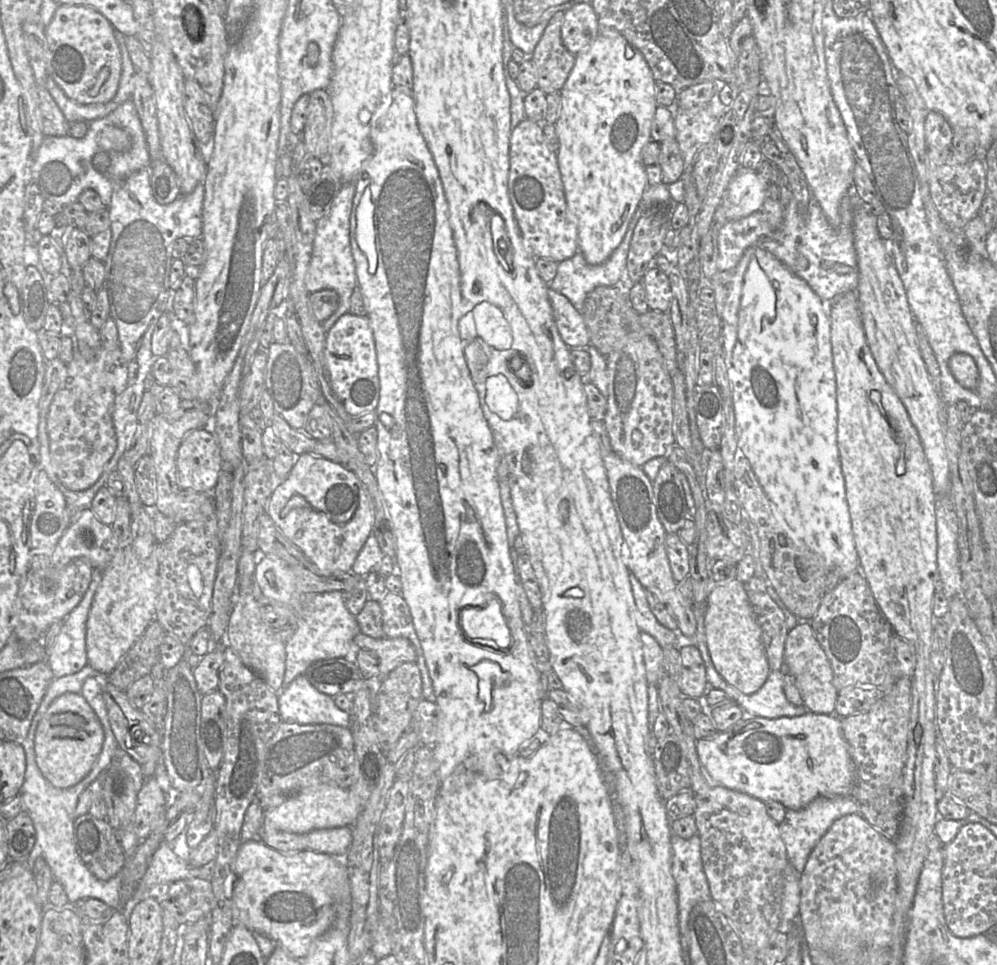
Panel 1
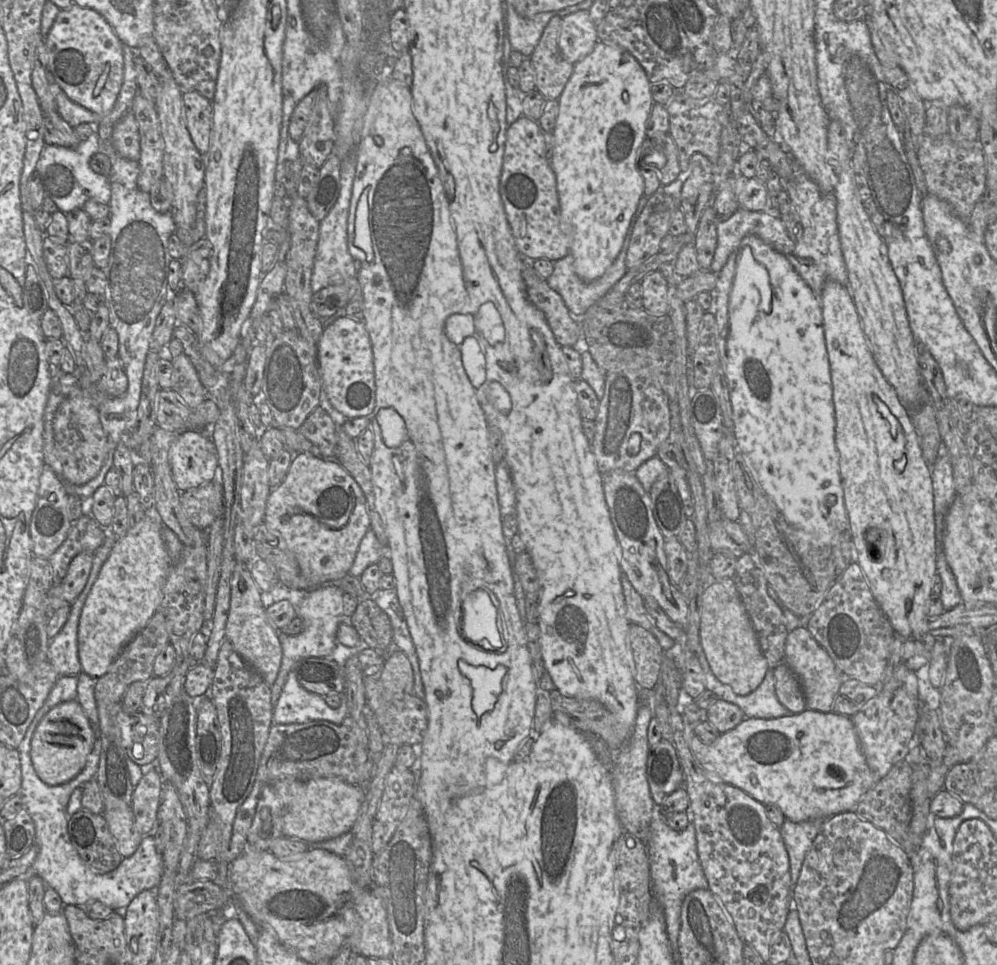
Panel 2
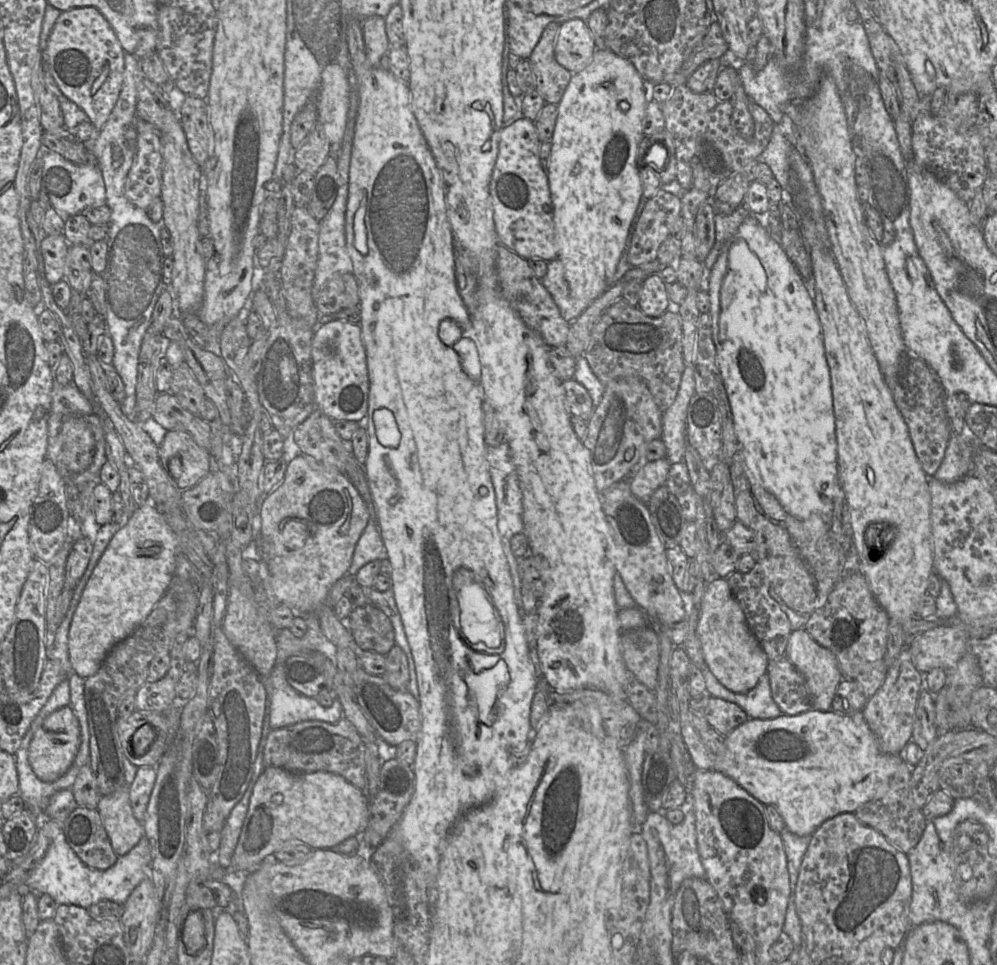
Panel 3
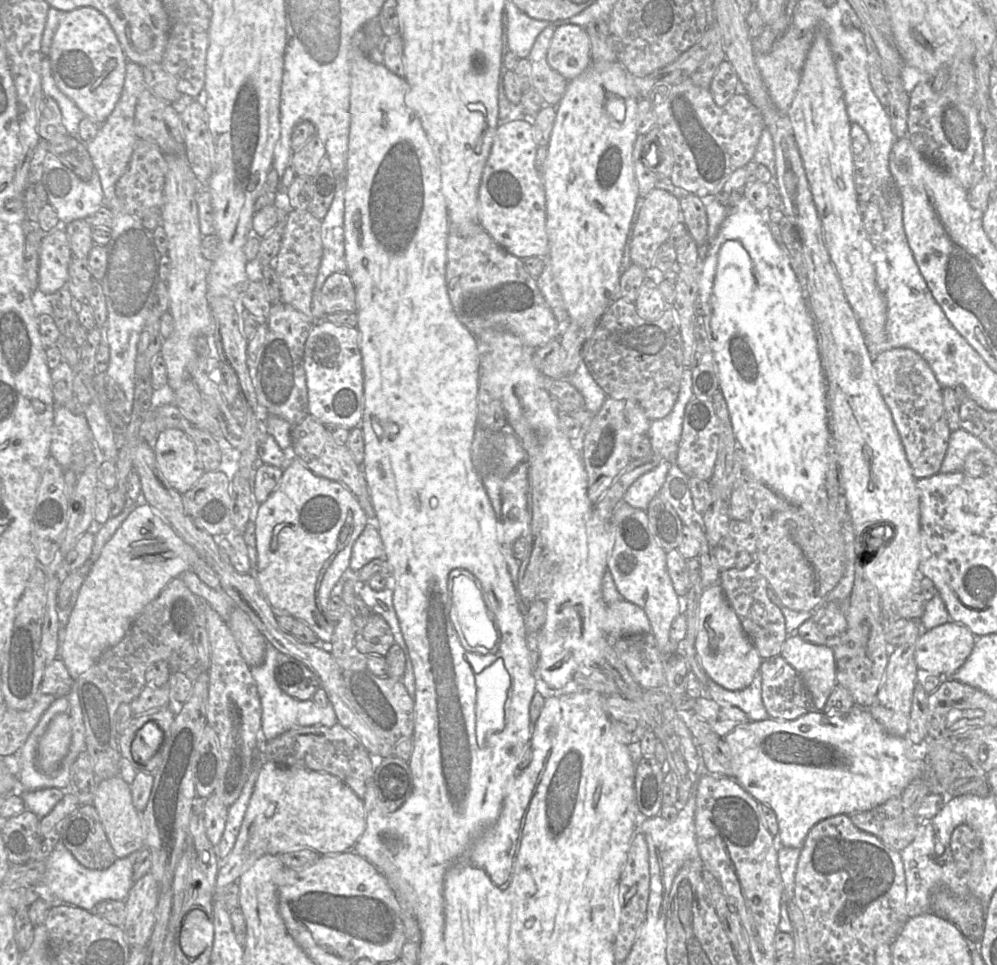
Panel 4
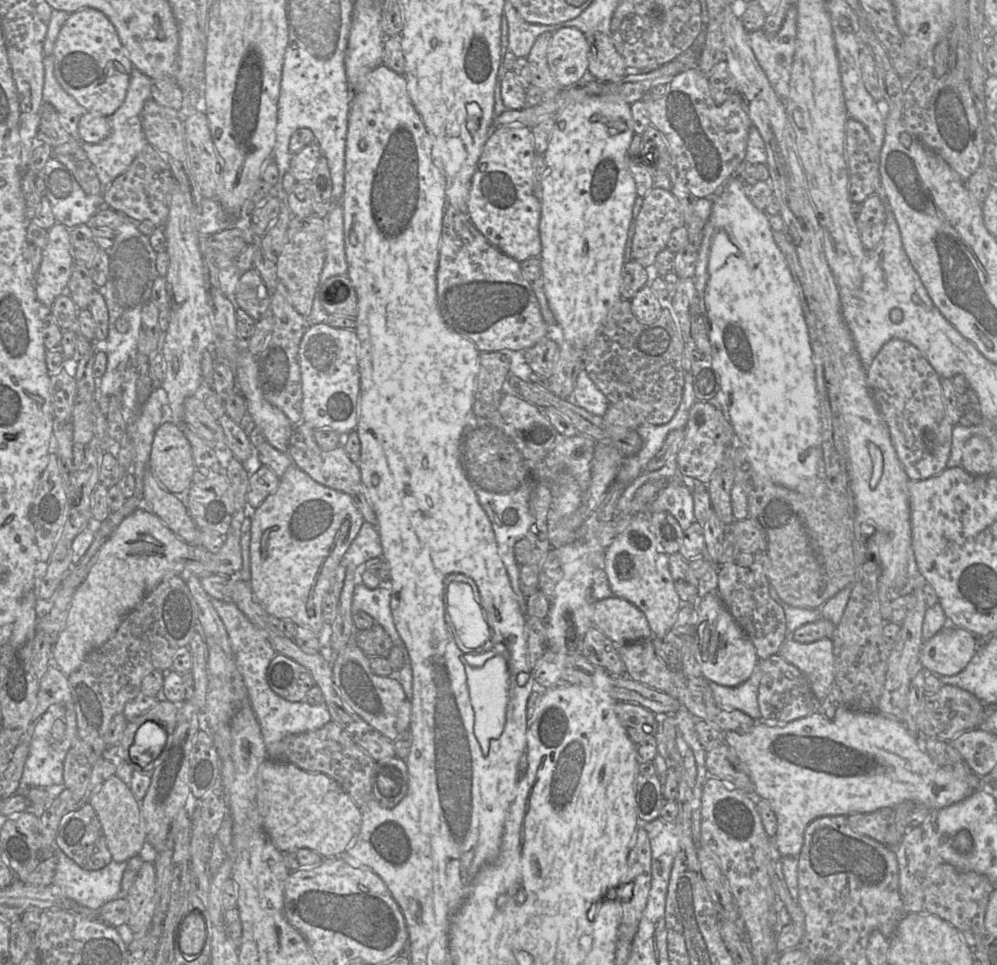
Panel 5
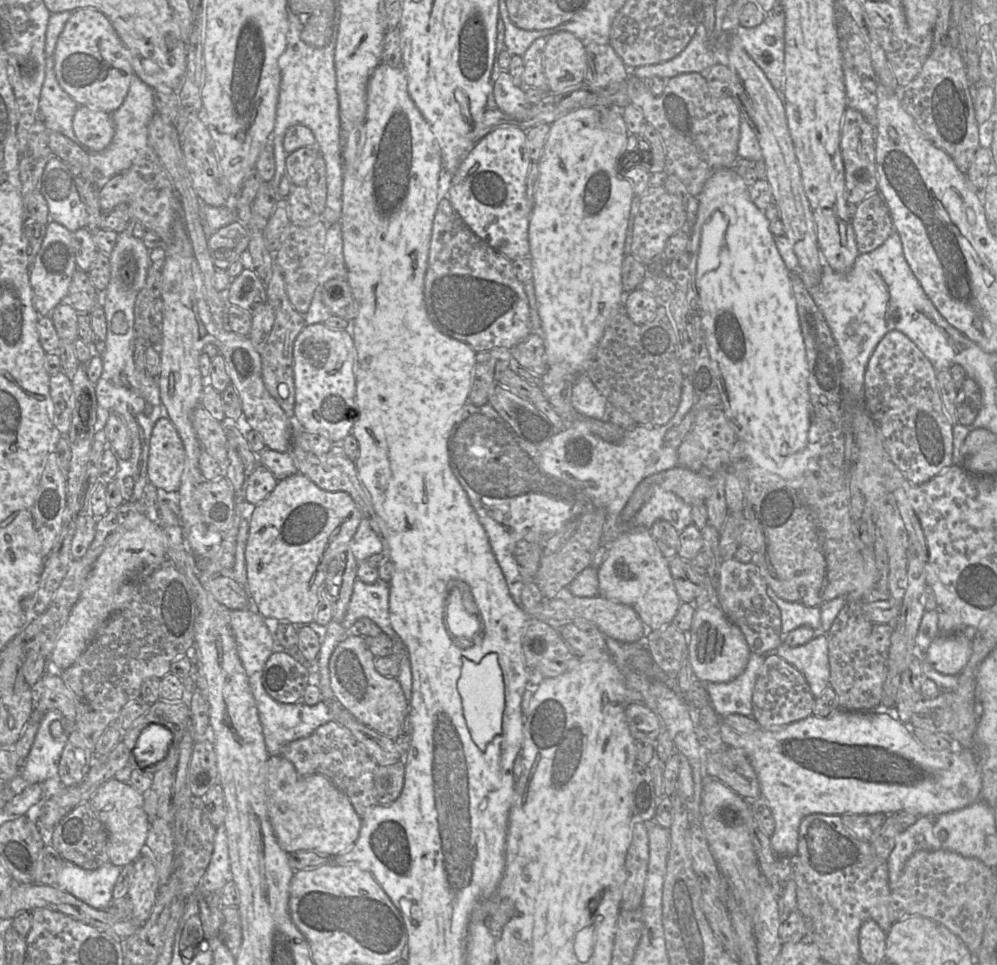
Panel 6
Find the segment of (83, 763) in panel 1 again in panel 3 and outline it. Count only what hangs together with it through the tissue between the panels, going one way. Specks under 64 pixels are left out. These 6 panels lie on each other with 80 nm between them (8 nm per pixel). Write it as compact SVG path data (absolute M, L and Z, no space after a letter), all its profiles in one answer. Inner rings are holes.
M71 706L62 707L42 722L36 730L29 747L29 763L44 782L55 782L62 777L73 764L81 744L81 733L78 719Z

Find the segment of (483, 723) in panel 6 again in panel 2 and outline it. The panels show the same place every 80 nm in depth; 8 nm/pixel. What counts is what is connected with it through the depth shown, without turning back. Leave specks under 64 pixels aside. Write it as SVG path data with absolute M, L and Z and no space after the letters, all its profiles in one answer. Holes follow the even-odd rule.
M464 660L458 661L458 668L462 675L470 680L472 687L472 709L478 717L490 712L499 699L501 684L507 674L507 669L503 665L498 665L495 669L485 666L475 666L468 664Z

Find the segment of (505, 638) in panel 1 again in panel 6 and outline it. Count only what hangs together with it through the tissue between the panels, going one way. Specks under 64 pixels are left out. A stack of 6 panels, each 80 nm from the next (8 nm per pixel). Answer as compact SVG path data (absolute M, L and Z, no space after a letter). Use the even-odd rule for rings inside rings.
M457 587L451 589L447 599L447 622L457 637L470 639L481 631L478 615L466 610L463 593Z

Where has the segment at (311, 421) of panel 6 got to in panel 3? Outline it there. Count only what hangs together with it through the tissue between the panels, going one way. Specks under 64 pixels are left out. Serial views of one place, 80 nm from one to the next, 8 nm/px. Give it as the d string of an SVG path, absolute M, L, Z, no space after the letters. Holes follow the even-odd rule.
M343 320L317 325L312 338L311 358L316 408L334 421L362 422L366 419L370 379L361 326Z

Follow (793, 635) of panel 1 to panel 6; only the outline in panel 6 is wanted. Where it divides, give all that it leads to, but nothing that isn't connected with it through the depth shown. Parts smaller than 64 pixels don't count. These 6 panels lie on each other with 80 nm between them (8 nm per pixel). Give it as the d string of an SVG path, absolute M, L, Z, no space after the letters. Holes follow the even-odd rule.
M817 632L804 645L791 647L783 642L775 653L794 666L805 677L814 698L829 686L830 668L826 633Z

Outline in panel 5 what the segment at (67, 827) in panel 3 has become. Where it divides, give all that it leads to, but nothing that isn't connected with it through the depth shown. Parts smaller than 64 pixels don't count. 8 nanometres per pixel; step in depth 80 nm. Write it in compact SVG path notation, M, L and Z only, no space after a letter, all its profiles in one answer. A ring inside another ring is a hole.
M88 802L62 818L55 847L86 870L100 870L112 861L99 818Z

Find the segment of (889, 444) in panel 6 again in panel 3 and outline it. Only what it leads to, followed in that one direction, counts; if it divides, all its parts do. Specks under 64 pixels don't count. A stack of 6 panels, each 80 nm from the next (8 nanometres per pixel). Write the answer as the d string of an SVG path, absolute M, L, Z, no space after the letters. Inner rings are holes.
M906 353L899 363L884 367L884 381L904 418L917 458L924 472L932 477L938 470L952 435L945 410L946 392L935 372L921 358Z

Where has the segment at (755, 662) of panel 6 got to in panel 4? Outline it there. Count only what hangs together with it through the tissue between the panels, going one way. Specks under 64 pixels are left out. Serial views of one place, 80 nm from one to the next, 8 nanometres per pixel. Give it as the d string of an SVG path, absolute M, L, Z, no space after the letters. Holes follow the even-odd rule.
M758 673L752 683L739 691L727 690L711 679L708 682L709 697L722 706L732 706L741 709L749 721L762 721L769 718L762 701L762 678Z

